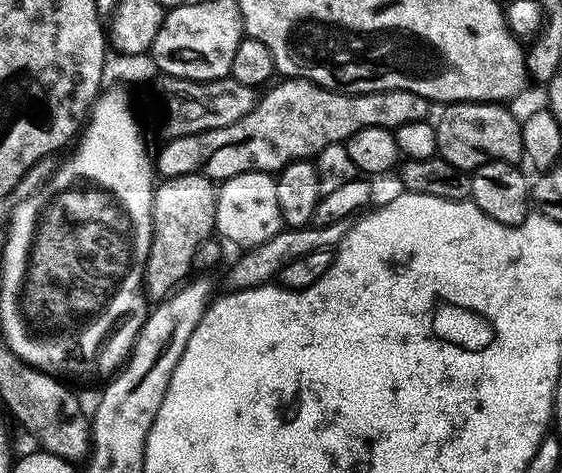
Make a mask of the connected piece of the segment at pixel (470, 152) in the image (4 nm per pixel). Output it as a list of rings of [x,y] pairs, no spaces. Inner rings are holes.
[[[451,102],[434,121],[438,155],[464,170],[474,170],[485,162],[504,160],[518,165],[524,159],[520,117],[499,102]]]

